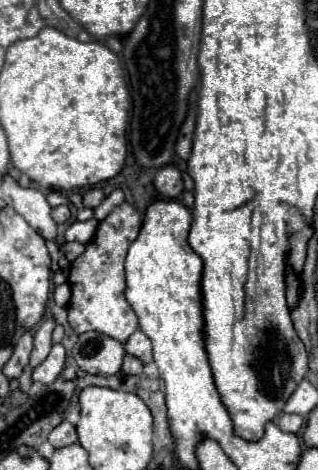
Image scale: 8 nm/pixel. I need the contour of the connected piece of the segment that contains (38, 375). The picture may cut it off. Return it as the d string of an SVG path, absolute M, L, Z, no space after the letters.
M54 344L52 350L50 350L50 354L48 354L48 358L40 366L36 366L32 370L32 382L52 384L60 376L62 368L64 368L64 360L66 360L64 346L62 344Z

